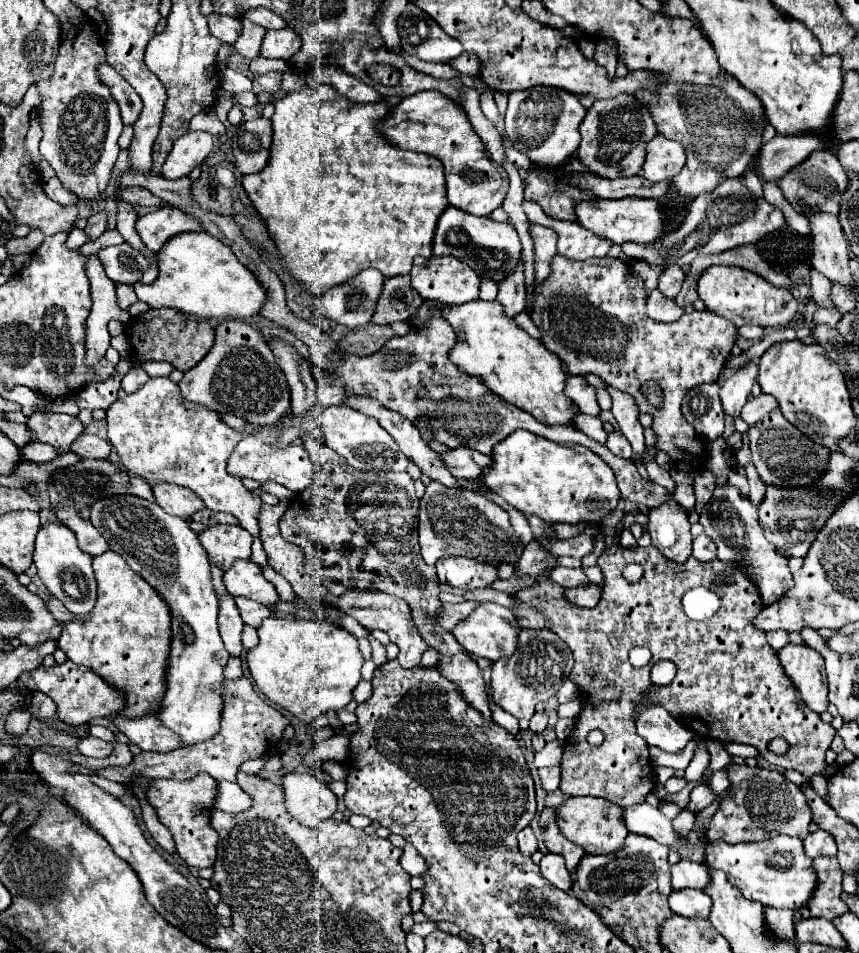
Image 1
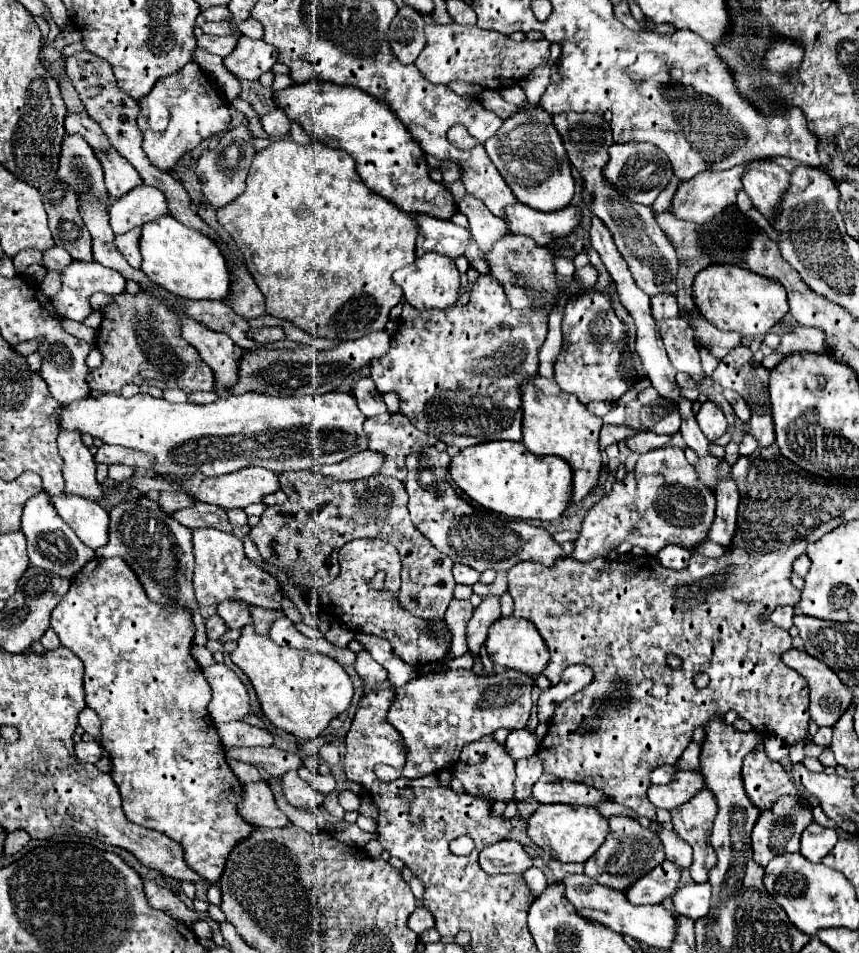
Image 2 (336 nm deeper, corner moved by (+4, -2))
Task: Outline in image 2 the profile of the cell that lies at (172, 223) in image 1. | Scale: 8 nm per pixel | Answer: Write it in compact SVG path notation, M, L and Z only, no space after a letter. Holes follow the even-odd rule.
M134 227L132 231L126 231L124 235L116 235L116 247L124 255L124 259L134 267L140 269L142 257L140 257L140 227Z

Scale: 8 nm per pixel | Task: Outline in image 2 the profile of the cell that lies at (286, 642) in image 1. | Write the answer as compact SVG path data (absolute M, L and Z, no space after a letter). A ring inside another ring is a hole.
M252 625L242 629L236 651L230 655L252 681L264 715L282 731L302 739L316 739L328 723L350 707L354 687L350 675L328 655L276 645L270 635L256 635Z

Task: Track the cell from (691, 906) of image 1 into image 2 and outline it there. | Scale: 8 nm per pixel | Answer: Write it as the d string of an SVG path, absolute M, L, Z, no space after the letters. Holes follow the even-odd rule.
M692 883L692 885L686 885L686 887L680 887L674 897L672 897L672 903L674 903L674 909L696 921L704 915L708 915L710 911L710 883Z

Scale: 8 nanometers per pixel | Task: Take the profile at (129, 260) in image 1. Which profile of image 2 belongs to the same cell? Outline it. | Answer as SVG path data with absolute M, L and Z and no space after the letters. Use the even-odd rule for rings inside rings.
M72 261L66 269L62 269L62 289L52 303L60 315L82 323L92 312L89 305L92 293L104 291L118 295L124 289L126 279L118 271L112 271L96 261Z

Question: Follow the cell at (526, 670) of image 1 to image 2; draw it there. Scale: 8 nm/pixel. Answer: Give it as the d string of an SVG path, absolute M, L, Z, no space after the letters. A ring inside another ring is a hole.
M456 669L456 671L446 671L446 673L428 673L412 679L404 687L396 689L396 701L392 703L388 711L388 721L402 733L406 745L408 745L408 763L401 770L391 768L386 764L377 764L374 767L376 776L382 781L393 781L401 776L416 779L434 771L440 771L448 765L454 765L458 761L458 755L462 747L470 741L476 741L488 733L498 731L500 727L504 729L520 729L526 727L526 721L532 711L532 687L534 687L536 677L534 675L524 675L524 671L514 671L514 669L504 669L494 673L494 677L482 679L476 677L472 671Z

